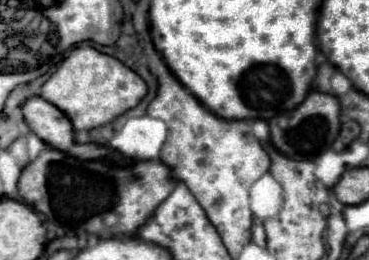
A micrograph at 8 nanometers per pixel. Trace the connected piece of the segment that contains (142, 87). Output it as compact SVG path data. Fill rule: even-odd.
M78 46L60 64L60 68L50 76L50 80L42 86L40 96L44 100L52 102L54 106L58 106L62 112L66 112L76 130L92 130L92 128L98 128L98 126L104 126L104 124L112 122L114 118L118 118L126 110L134 108L146 96L146 82L134 70L130 70L126 64L122 64L118 58L102 54L92 46Z

